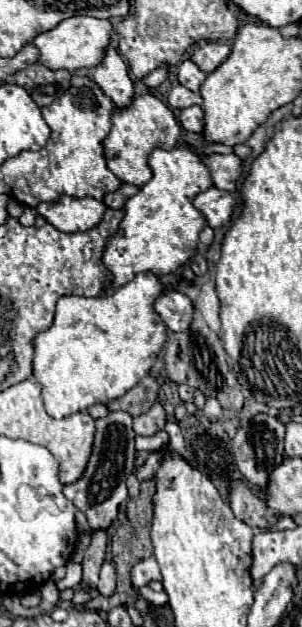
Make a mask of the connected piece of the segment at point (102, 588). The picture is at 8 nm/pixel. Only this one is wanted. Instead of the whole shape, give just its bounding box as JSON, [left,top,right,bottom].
[98,562,116,596]

